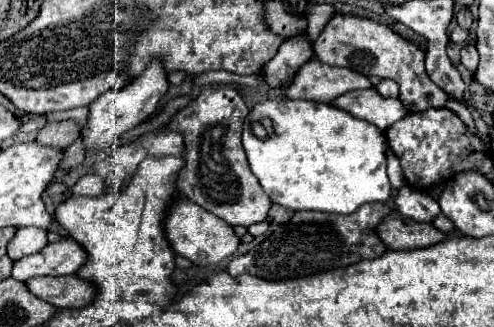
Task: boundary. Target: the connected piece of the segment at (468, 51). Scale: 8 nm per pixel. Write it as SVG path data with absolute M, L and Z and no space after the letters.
M474 42L462 46L462 64L464 64L470 72L476 70L476 66L478 66L478 52L476 52Z

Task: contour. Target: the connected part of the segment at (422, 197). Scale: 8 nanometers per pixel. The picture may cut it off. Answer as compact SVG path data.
M402 186L394 198L398 212L416 222L432 222L440 214L438 202L422 190L414 190L410 186Z

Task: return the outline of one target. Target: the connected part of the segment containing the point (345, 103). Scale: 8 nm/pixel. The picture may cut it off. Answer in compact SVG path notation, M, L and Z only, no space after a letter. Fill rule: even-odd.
M376 88L346 92L342 98L334 100L334 106L378 126L380 130L390 128L408 114L408 108L400 102L400 98L384 98L376 92Z

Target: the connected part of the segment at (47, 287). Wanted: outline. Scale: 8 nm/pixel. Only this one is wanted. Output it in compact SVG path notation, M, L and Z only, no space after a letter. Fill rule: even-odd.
M40 276L30 278L28 288L38 298L54 304L56 308L84 308L94 300L96 288L92 282L70 276Z

